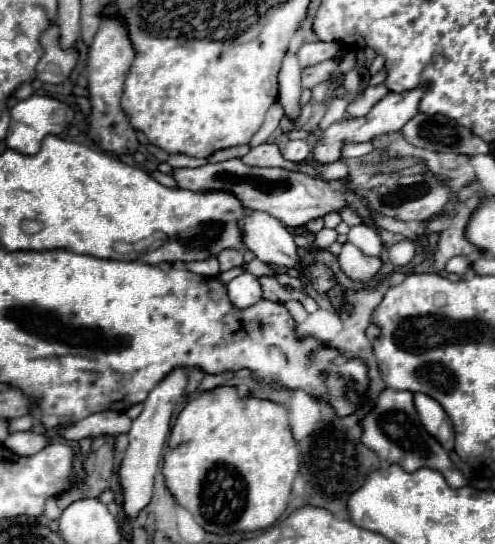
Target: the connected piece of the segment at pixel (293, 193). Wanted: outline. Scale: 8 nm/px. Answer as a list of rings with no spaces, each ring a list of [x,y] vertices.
[[[226,160],[200,168],[178,168],[172,176],[180,188],[192,192],[232,192],[244,208],[268,212],[292,228],[346,206],[346,194],[334,190],[324,180],[314,180],[304,172],[292,172],[286,168],[254,168],[246,166],[242,160]]]

